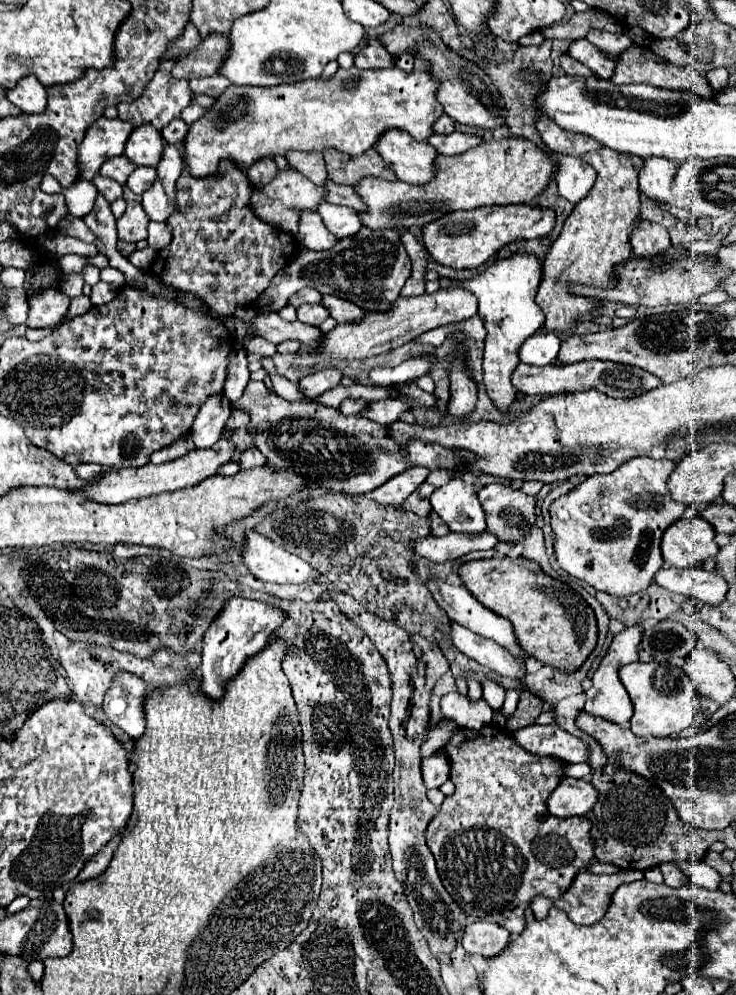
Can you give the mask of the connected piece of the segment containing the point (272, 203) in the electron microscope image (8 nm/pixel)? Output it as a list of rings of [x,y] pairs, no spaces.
[[[289,165],[287,169],[279,169],[271,183],[267,183],[265,187],[253,191],[251,207],[253,207],[253,211],[259,219],[271,223],[275,229],[297,235],[301,213],[303,211],[317,211],[317,207],[321,203],[325,203],[325,199],[327,199],[327,189],[323,185],[311,183],[307,177],[303,177],[297,169],[293,169]]]

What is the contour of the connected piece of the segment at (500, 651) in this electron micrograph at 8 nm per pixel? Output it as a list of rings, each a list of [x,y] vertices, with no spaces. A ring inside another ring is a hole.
[[[451,623],[451,641],[463,655],[475,659],[477,663],[495,671],[501,677],[521,679],[527,675],[523,657],[515,657],[511,651],[507,651],[493,639],[475,635],[467,627],[461,627],[459,623]]]

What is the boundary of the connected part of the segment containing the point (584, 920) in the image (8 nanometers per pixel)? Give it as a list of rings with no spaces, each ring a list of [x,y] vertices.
[[[579,871],[577,877],[573,879],[571,887],[567,889],[567,893],[563,893],[559,899],[547,899],[545,895],[537,895],[533,901],[531,901],[531,909],[533,909],[533,915],[535,919],[545,919],[549,909],[551,907],[559,907],[567,913],[567,917],[575,923],[575,925],[591,925],[591,923],[597,923],[605,913],[607,913],[607,907],[611,903],[611,895],[615,893],[615,889],[623,883],[631,883],[631,881],[637,881],[641,879],[643,873],[641,871],[617,871],[613,875],[595,875],[591,871]]]

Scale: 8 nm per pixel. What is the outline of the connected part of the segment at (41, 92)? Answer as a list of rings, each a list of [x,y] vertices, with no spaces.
[[[33,75],[23,77],[13,89],[9,89],[7,99],[11,99],[11,103],[23,113],[43,113],[47,107],[47,91]]]

